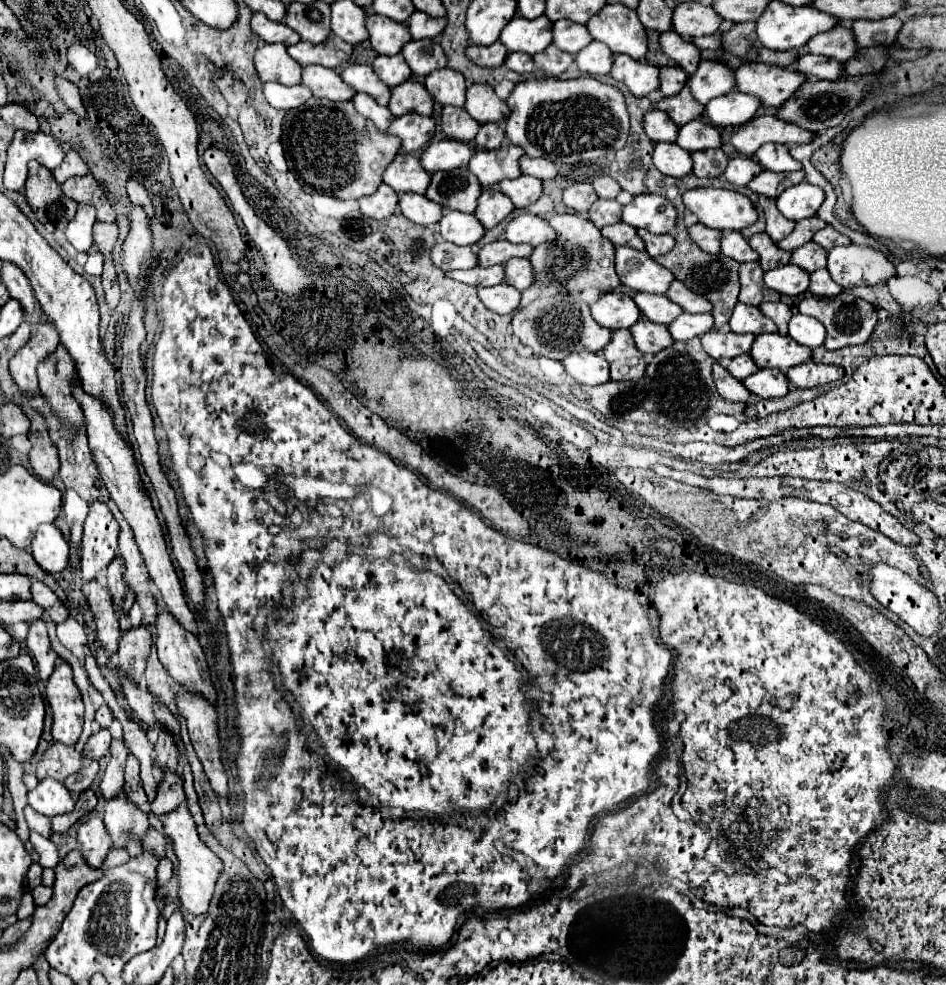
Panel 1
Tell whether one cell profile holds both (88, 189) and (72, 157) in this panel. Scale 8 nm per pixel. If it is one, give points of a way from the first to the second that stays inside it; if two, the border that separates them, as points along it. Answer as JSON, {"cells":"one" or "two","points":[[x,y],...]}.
{"cells":"two","points":[[60,185],[63,185],[69,178],[83,177],[84,175],[90,173]]}

